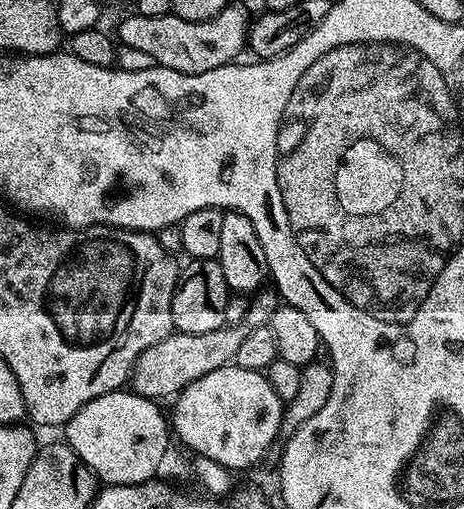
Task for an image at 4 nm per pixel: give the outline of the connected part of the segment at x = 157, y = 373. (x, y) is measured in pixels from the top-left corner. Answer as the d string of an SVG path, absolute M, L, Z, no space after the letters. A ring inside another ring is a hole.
M263 289L253 295L248 316L235 326L222 326L212 332L196 332L195 334L169 334L160 344L152 344L136 360L134 371L130 374L129 385L135 394L155 400L173 399L192 380L200 380L200 376L208 376L208 372L216 372L216 368L224 368L234 362L236 352L240 352L240 344L248 340L248 332L256 332L256 328L264 328L270 324L270 318L278 311L280 299L277 290Z

